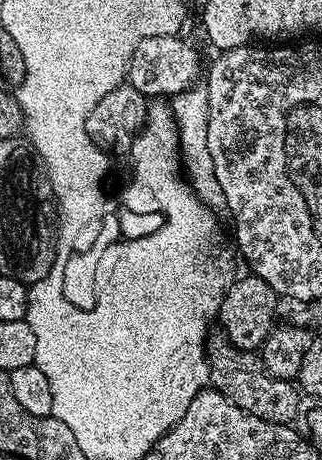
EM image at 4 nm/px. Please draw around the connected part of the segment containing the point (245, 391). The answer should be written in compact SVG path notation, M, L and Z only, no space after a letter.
M215 332L207 337L206 355L211 387L220 391L234 406L252 416L260 416L260 420L283 424L295 421L293 418L298 414L300 399L299 387L294 382L273 378L257 353L237 349L224 334Z

